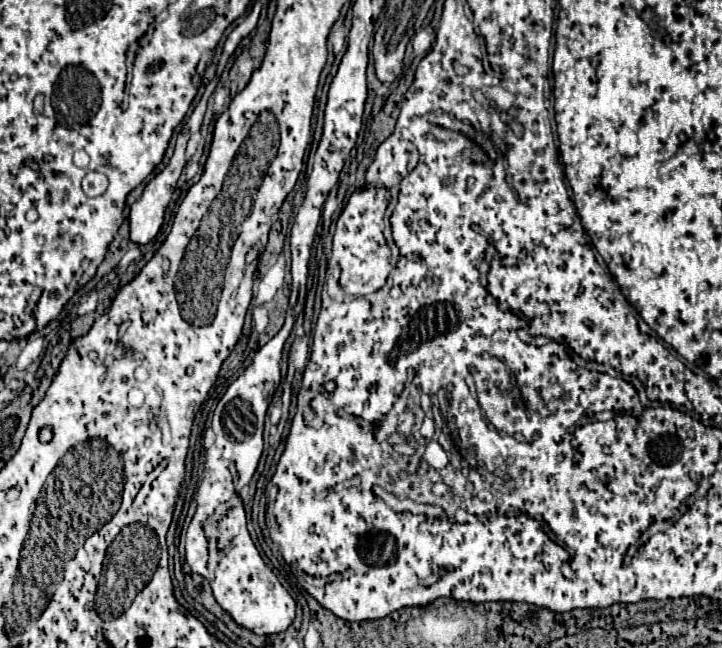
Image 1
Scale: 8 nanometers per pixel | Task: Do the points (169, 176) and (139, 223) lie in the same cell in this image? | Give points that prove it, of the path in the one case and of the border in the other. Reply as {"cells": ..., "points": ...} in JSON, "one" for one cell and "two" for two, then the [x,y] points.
{"cells":"one","points":[[153,198]]}

